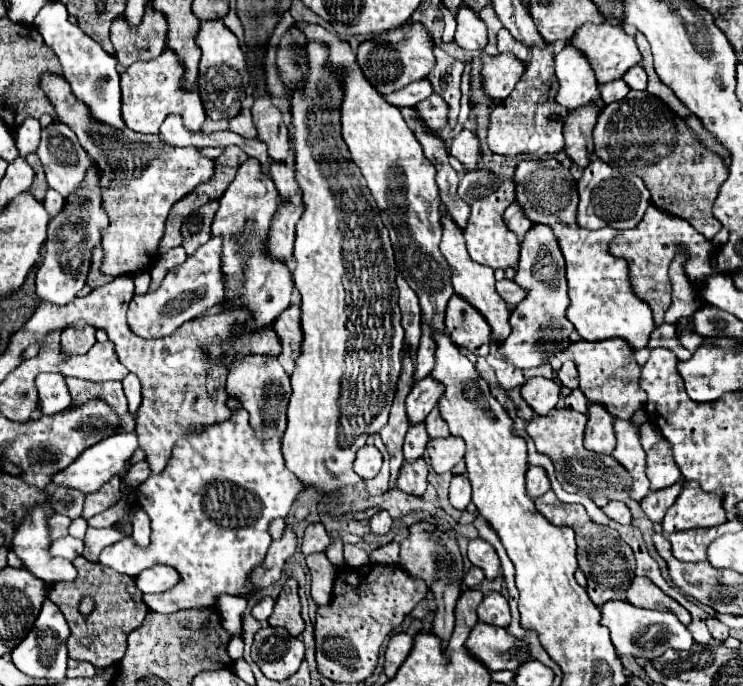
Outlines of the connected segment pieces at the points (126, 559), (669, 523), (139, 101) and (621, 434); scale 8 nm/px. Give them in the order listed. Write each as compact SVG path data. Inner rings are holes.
M239 408L239 410L235 412L235 416L229 418L227 422L209 426L207 430L203 430L203 434L199 434L199 436L195 436L195 438L183 438L183 442L177 442L177 446L175 446L175 450L173 450L173 456L171 456L171 460L167 462L167 468L165 468L161 474L157 474L157 476L149 476L145 482L141 482L141 484L137 486L137 500L135 500L135 502L141 504L141 506L145 508L145 512L149 514L149 518L151 518L151 530L153 530L153 532L151 532L151 544L149 544L149 548L147 548L147 550L141 550L139 546L135 546L133 538L125 538L123 542L117 542L117 544L111 544L111 546L103 548L103 552L101 552L101 556L99 556L99 562L101 562L103 566L109 566L109 568L113 568L113 570L117 570L117 572L131 574L131 576L139 574L141 570L149 568L151 564L167 564L167 566L173 566L175 570L179 570L181 580L179 580L179 584L177 584L175 588L171 588L171 590L167 590L167 592L158 593L156 596L150 596L150 594L143 595L143 601L147 602L147 606L149 606L151 610L155 610L155 612L161 612L161 614L171 614L171 612L177 612L177 610L183 610L183 608L213 608L213 606L217 604L217 598L219 598L221 594L237 594L237 596L247 596L247 594L251 594L253 590L251 590L251 584L249 584L247 576L249 576L249 572L257 566L257 562L265 558L265 552L267 552L267 548L269 548L269 544L271 544L269 522L271 522L273 518L287 516L287 512L289 512L295 496L297 496L301 490L305 490L305 486L299 482L299 478L295 478L295 474L291 474L291 472L283 466L283 456L281 456L281 450L279 450L279 440L281 440L281 438L271 438L271 440L267 440L267 442L257 440L255 434L253 434L253 430L251 430L251 426L249 426L249 414L247 414L247 410L245 410L245 408L243 408L243 410Z
M687 480L683 492L677 498L677 504L667 510L661 522L661 530L663 536L669 536L679 530L719 526L725 520L727 516L721 506L721 494L703 492L697 482Z
M165 48L161 56L149 62L135 62L125 72L121 72L121 112L127 126L135 132L157 134L161 122L169 114L177 114L183 118L183 126L191 132L201 132L201 124L205 122L205 112L199 100L197 90L187 90L181 82L185 76L185 66L175 50Z
M633 418L615 420L617 446L613 450L613 458L631 472L633 476L631 496L635 500L641 500L649 492L649 478L645 474L647 462L645 462L645 450L641 448L641 440L639 440L639 426L631 422Z

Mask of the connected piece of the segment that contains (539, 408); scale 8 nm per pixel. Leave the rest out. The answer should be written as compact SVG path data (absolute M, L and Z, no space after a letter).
M529 378L521 388L523 400L539 416L549 414L555 408L555 404L559 400L559 392L561 392L561 386L549 378Z

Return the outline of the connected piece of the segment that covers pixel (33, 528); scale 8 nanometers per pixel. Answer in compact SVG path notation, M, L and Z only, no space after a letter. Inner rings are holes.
M49 500L35 506L31 514L19 524L19 530L13 538L13 552L23 560L25 568L35 574L37 578L55 584L61 580L75 580L77 570L69 560L63 558L51 558L49 556L49 536L47 536L47 516L51 516L53 510L49 506Z

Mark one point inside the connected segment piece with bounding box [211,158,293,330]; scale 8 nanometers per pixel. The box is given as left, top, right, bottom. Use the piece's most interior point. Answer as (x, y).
(243, 218)

